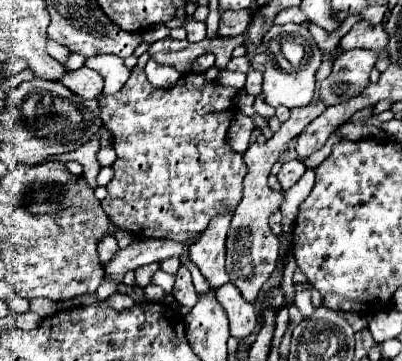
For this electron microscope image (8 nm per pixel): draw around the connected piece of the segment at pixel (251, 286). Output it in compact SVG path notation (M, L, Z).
M311 102L303 108L293 108L291 116L287 122L281 124L277 132L263 144L251 144L247 152L243 154L243 160L247 164L247 176L245 176L245 186L243 186L243 198L235 210L235 216L231 220L231 228L227 234L227 270L231 282L239 288L243 298L247 302L255 302L261 286L267 282L271 272L277 266L277 256L279 256L279 240L277 236L271 234L269 228L269 216L279 210L279 206L285 200L283 190L271 190L267 186L267 176L271 172L271 166L279 160L279 156L287 150L289 142L293 142L307 124L311 124L325 108Z

